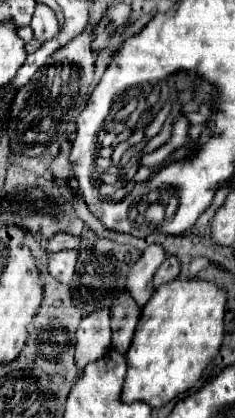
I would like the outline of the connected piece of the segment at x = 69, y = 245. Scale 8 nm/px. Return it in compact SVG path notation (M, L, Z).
M56 233L48 243L46 243L46 249L50 253L54 251L62 251L62 249L78 249L82 243L80 237L74 237L74 235L68 235L68 233Z

